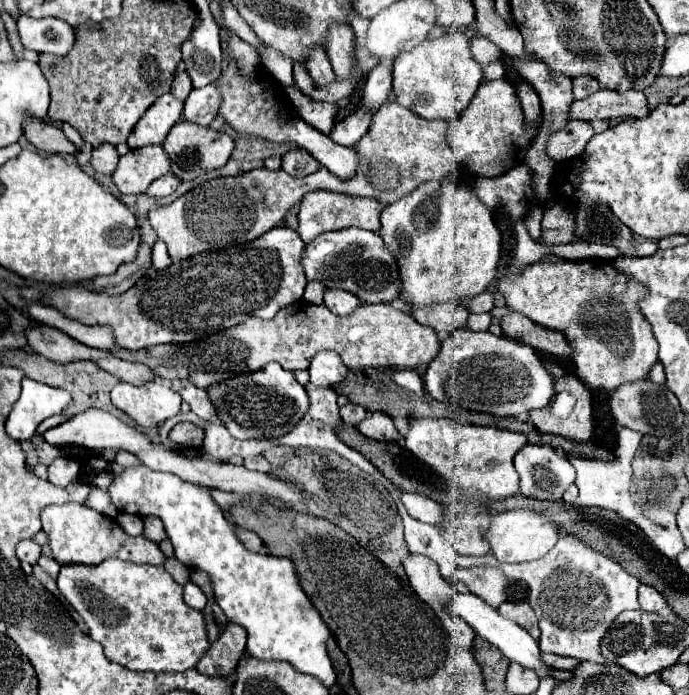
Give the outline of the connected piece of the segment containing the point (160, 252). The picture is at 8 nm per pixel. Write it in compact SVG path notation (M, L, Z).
M157 240L157 242L153 244L153 266L155 266L157 270L163 270L163 268L167 268L169 264L171 264L171 258L169 258L167 246L163 246L163 242Z

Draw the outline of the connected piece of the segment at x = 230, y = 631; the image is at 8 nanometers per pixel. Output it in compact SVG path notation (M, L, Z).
M227 624L219 640L211 642L207 652L197 662L197 672L205 676L229 676L235 672L243 652L245 652L247 634L239 624Z

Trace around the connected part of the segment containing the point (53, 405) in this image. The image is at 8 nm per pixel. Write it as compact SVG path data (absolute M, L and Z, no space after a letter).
M23 378L21 384L21 396L13 404L5 422L7 434L19 442L29 440L45 418L61 414L73 402L65 388L47 386L31 378Z

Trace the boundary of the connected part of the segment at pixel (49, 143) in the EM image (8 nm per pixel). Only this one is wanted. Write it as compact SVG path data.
M27 120L25 122L25 138L43 152L55 152L55 154L69 154L75 156L79 148L63 134L61 128L43 124L39 120Z

